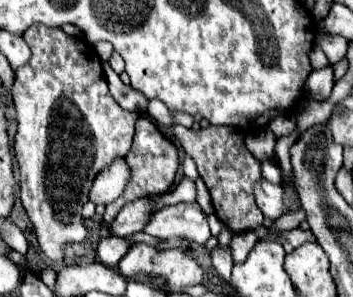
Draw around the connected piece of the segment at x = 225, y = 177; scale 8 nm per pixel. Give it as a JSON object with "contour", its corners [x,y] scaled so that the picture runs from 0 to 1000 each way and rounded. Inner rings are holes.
{"contour":[[[482,424],[482,444],[493,471],[510,478],[521,512],[550,532],[561,579],[595,640],[612,727],[635,741],[657,781],[697,781],[720,774],[708,768],[739,761],[748,724],[720,673],[720,626],[742,606],[737,539],[725,539],[697,505],[686,438],[669,438],[657,424],[589,424],[555,451],[521,424]]]}

